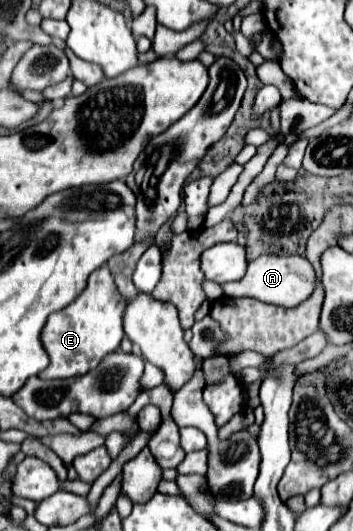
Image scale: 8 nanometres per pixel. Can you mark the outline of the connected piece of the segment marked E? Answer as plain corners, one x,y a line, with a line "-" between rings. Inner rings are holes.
107,265
99,267
91,273
87,287
83,293
69,303
65,309
55,311
49,315
41,341
51,359
49,367
39,373
41,379
65,379
65,377
79,377
87,371
95,369
101,359
119,349
123,339
123,325
121,315
125,309
125,299
121,297

